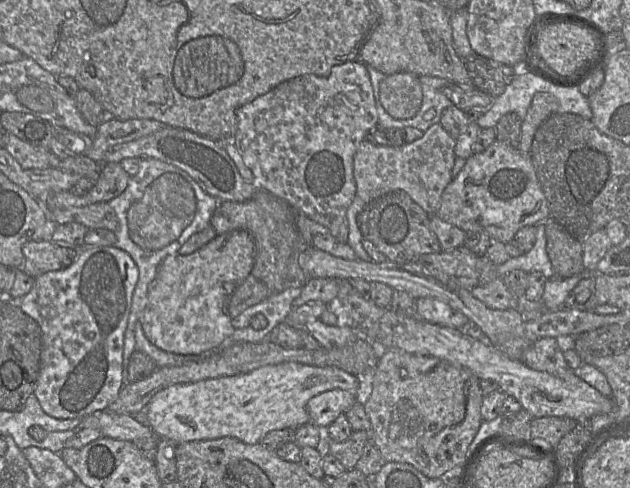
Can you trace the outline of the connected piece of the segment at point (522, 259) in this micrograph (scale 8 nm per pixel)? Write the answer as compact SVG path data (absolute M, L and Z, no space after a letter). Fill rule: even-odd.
M544 223L536 225L536 242L532 249L520 256L511 257L504 264L497 266L498 277L503 277L512 270L523 270L527 273L541 272L546 279L554 275L554 270L546 251L546 233Z

